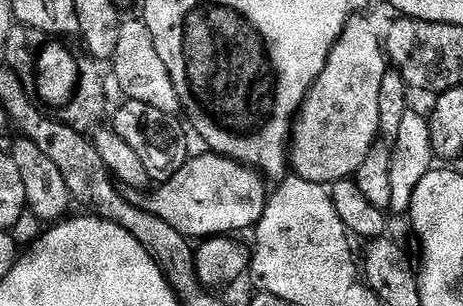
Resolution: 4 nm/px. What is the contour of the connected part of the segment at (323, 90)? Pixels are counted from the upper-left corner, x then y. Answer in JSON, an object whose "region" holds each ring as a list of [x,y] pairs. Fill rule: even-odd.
{"region":[[[354,17],[337,38],[337,44],[327,57],[323,73],[305,98],[305,104],[298,111],[293,123],[291,136],[291,167],[296,178],[306,179],[312,183],[332,185],[340,179],[353,179],[359,165],[367,161],[374,143],[380,136],[379,89],[387,70],[387,56],[383,50],[383,39],[373,28],[373,23],[366,17]]]}

